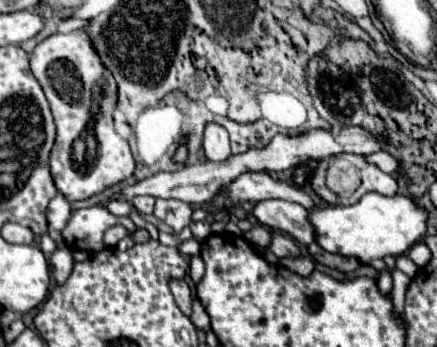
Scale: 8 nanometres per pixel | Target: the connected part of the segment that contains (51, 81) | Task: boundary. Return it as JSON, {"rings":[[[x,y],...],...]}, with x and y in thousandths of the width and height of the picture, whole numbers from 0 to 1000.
{"rings":[[[169,86],[160,98],[124,98],[105,110],[69,156],[69,202],[78,225],[92,236],[128,346],[128,409],[114,455],[114,501],[124,513],[133,553],[142,553],[156,582],[197,576],[297,513],[311,484],[297,421],[279,392],[265,386],[256,357],[256,323],[265,311],[270,254],[265,254],[261,219],[252,213],[252,202],[238,196],[224,156],[215,150],[201,98],[192,86]]]}

